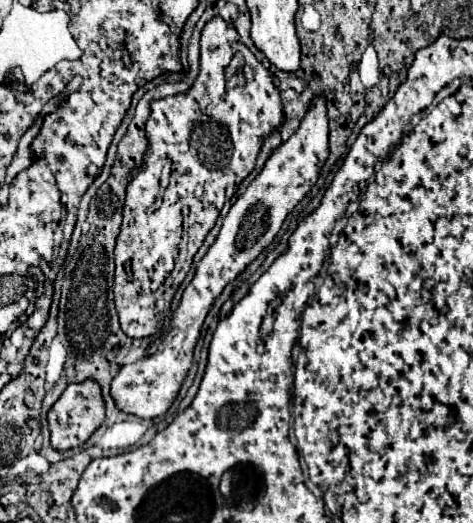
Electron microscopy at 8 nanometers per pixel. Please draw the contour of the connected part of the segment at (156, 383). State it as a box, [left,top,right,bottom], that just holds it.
[111,99,329,419]

